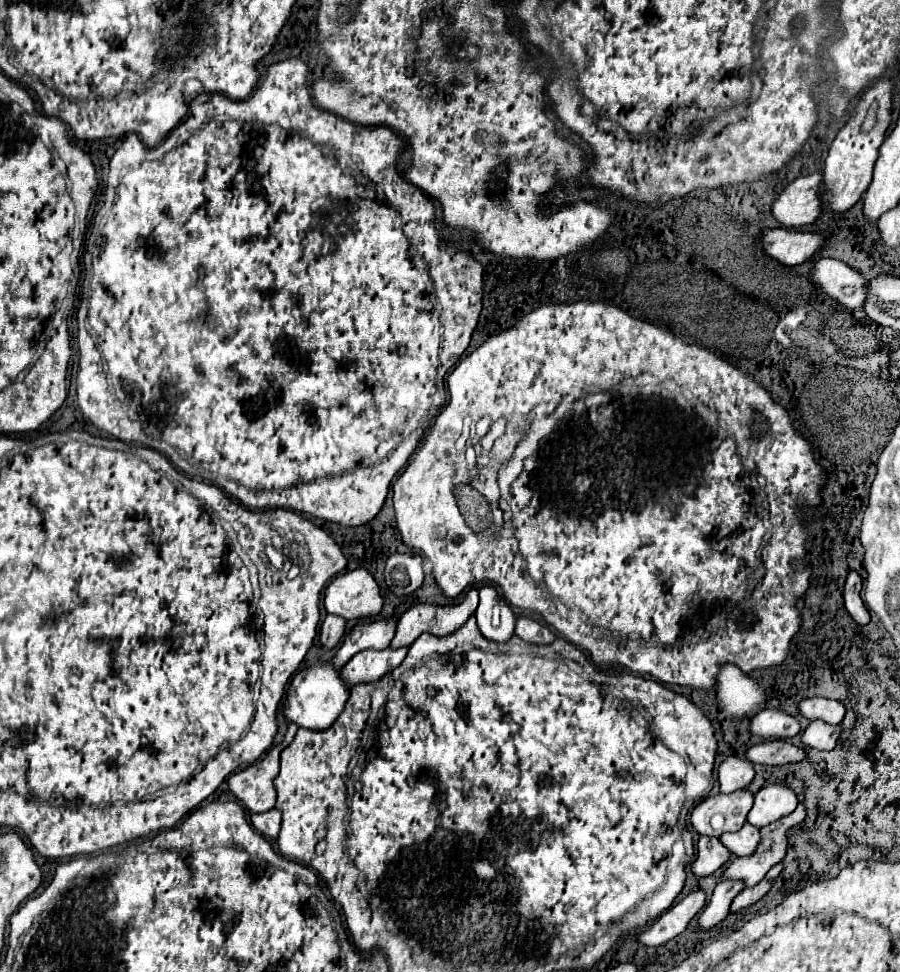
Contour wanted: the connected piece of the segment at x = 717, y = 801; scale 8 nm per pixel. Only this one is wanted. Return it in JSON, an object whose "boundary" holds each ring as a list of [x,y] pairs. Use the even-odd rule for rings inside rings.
{"boundary":[[[748,790],[716,794],[692,810],[690,822],[700,836],[720,838],[724,832],[738,832],[746,824],[752,804],[754,796]]]}

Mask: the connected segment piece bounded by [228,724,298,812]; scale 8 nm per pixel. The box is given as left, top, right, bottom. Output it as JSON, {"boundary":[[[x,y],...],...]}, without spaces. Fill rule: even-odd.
{"boundary":[[[290,724],[284,740],[278,746],[270,748],[262,760],[246,766],[240,772],[234,772],[228,778],[230,792],[250,812],[266,812],[266,810],[274,808],[274,804],[276,804],[274,778],[278,776],[278,768],[280,768],[280,752],[292,742],[296,730],[298,728],[294,728],[294,724]]]}

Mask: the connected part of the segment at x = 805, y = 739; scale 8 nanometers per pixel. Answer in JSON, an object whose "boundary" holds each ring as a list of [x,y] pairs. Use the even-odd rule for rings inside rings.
{"boundary":[[[810,722],[810,726],[800,734],[804,748],[816,750],[832,750],[840,736],[840,726],[830,726],[826,722]]]}

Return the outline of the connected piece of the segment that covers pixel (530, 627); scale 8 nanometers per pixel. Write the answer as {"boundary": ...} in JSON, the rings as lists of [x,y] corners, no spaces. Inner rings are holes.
{"boundary":[[[526,616],[518,618],[518,622],[516,622],[516,636],[522,638],[524,642],[536,644],[536,646],[552,644],[554,638],[556,638],[554,632],[546,624],[542,624],[542,622],[534,620],[534,618],[526,618]]]}

